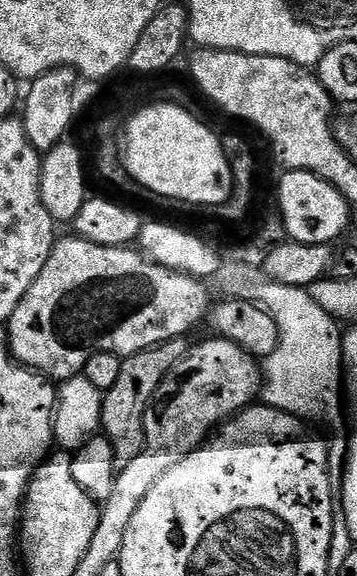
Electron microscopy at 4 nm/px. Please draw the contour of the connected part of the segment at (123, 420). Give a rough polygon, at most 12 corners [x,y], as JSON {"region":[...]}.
{"region":[[174,340],[128,355],[104,391],[101,430],[118,463],[145,447],[145,413],[183,357]]}

